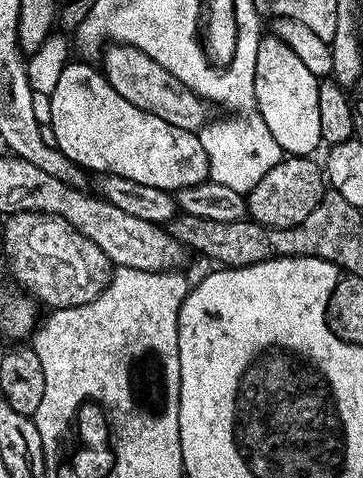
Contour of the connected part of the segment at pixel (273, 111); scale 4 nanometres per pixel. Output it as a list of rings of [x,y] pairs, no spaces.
[[[275,34],[263,36],[258,46],[254,72],[254,97],[261,119],[284,153],[289,156],[311,156],[316,146],[321,146],[322,124],[318,121],[318,89],[321,80]]]

